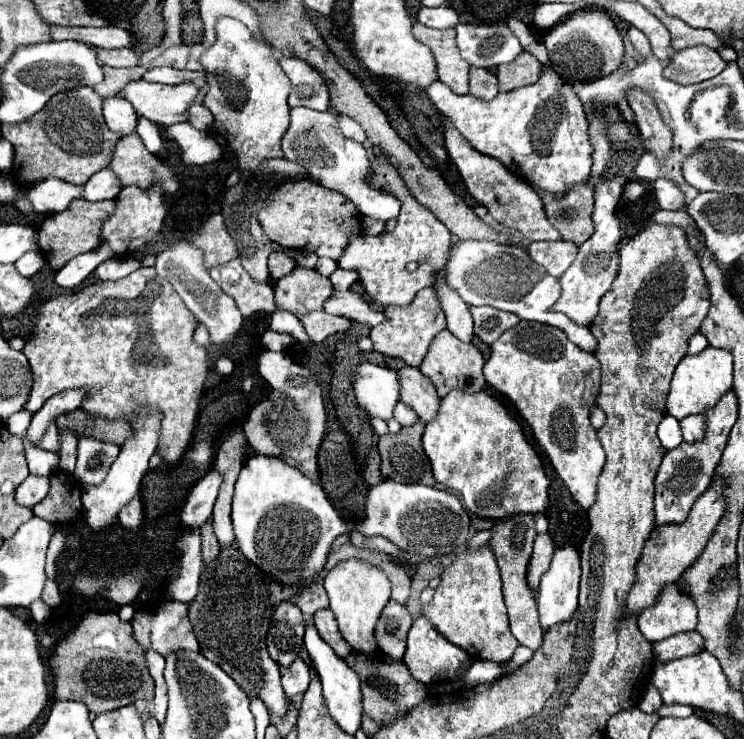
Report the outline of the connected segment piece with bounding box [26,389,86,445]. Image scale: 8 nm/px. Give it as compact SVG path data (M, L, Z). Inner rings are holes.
M70 389L70 391L62 391L54 397L50 397L42 409L38 413L32 415L32 423L26 431L26 439L32 443L32 445L38 445L40 439L44 437L48 425L58 417L58 415L64 415L68 411L74 411L80 407L82 399L86 399L86 391L82 389Z

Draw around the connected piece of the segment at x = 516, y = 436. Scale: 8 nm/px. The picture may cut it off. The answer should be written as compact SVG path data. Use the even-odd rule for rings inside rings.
M452 389L440 399L438 415L426 423L422 447L430 459L434 479L460 495L464 507L488 519L514 513L540 513L548 507L548 485L540 457L524 439L522 427L492 395Z

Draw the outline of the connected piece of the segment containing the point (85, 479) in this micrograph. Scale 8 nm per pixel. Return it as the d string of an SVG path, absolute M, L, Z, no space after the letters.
M90 437L78 441L78 461L74 477L86 485L98 485L106 479L110 465L116 461L120 447Z

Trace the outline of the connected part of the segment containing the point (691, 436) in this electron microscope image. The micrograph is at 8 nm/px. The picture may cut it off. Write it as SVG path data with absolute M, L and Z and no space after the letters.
M704 413L690 415L690 417L682 419L680 425L682 425L682 437L686 443L702 441L704 433L706 433L706 415Z

